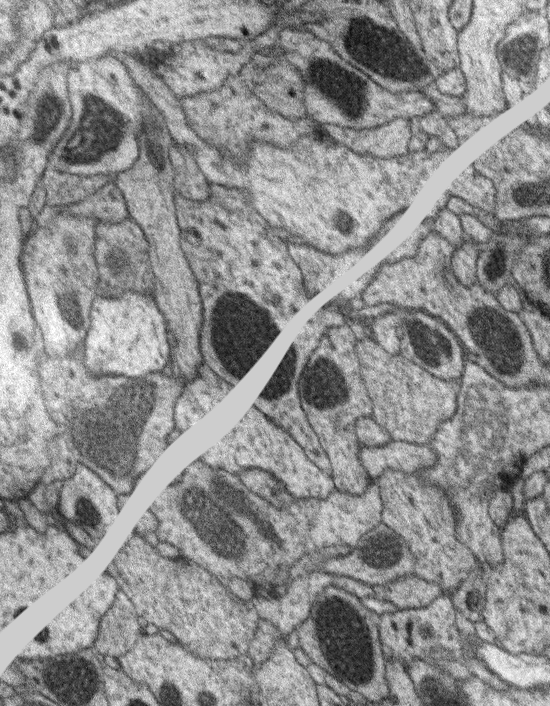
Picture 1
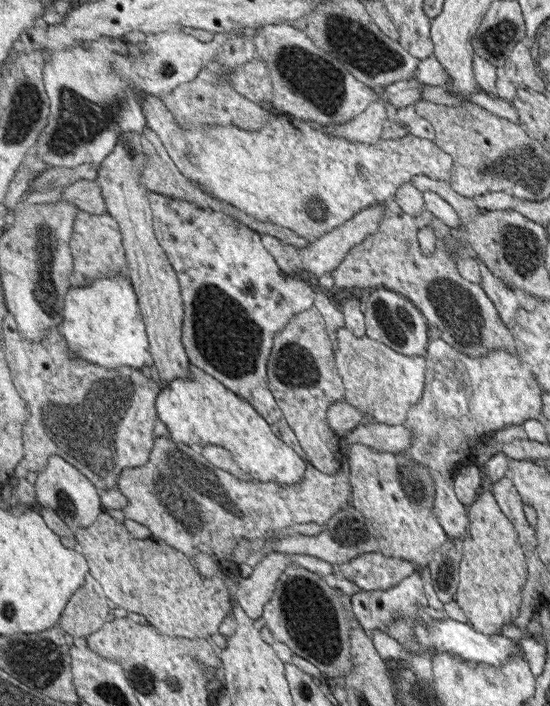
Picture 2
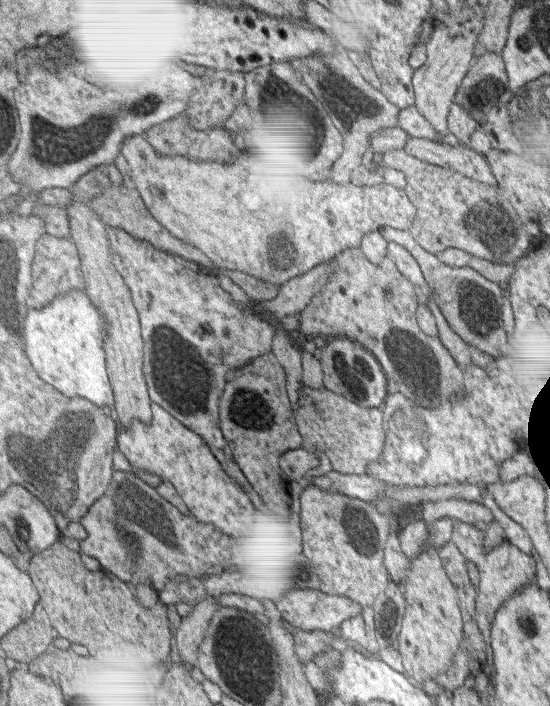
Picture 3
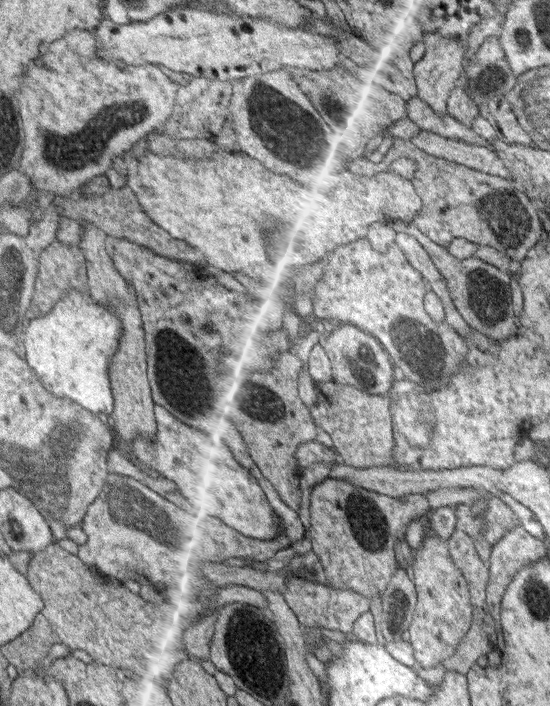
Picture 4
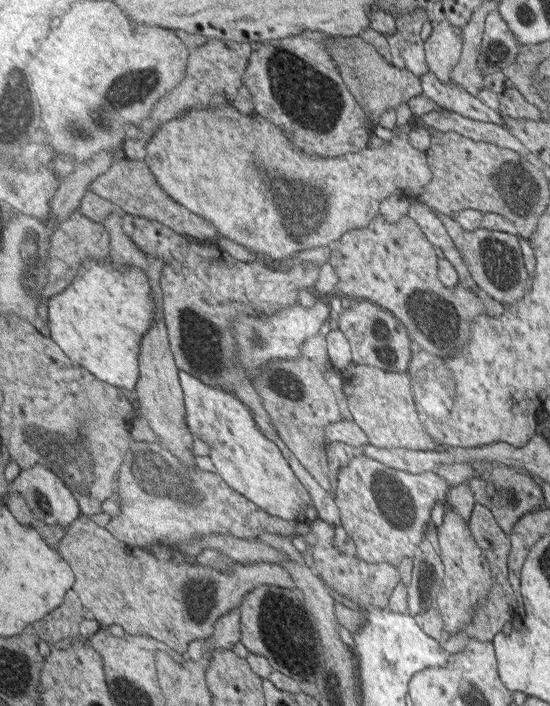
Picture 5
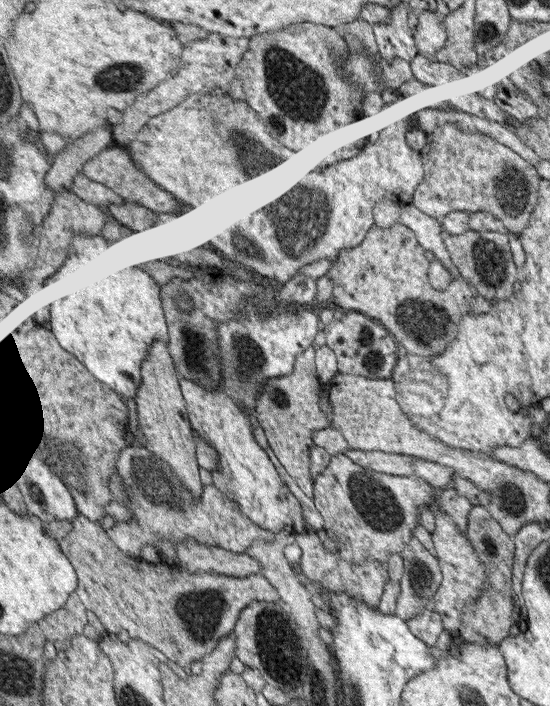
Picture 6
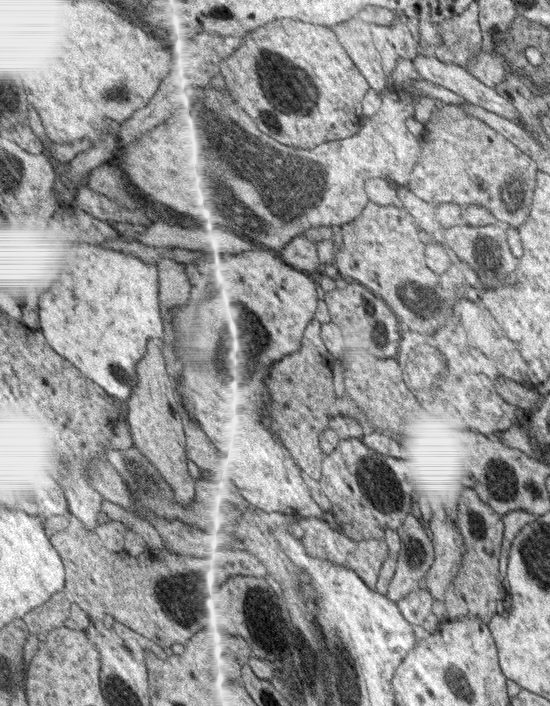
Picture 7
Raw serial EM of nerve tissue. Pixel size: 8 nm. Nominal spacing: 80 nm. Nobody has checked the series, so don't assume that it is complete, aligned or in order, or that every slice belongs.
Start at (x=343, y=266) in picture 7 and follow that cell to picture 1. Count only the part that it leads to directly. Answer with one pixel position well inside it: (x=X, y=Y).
(x=504, y=345)

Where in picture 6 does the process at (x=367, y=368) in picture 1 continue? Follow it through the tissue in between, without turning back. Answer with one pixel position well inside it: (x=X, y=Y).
(x=364, y=410)

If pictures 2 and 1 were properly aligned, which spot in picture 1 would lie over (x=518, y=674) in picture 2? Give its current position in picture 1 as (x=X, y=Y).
(x=539, y=690)

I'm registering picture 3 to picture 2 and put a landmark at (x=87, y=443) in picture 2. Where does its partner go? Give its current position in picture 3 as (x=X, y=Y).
(x=55, y=477)

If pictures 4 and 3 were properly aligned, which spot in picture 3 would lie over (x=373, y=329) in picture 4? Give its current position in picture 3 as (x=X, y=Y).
(x=361, y=337)

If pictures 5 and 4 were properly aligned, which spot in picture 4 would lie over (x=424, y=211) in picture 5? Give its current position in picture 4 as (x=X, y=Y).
(x=407, y=236)

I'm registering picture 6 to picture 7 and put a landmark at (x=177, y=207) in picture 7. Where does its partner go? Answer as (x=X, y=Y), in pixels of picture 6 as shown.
(x=172, y=193)

